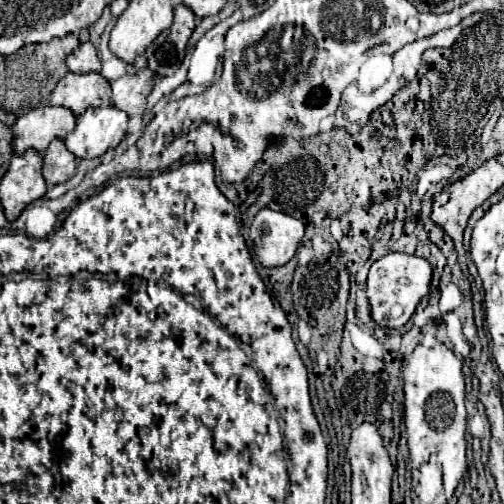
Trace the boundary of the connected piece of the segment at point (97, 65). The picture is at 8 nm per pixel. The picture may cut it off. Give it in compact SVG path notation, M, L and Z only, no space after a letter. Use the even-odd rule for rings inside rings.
M81 43L69 57L67 57L67 67L71 73L91 73L91 71L101 71L101 61L97 57L97 49L93 43Z

